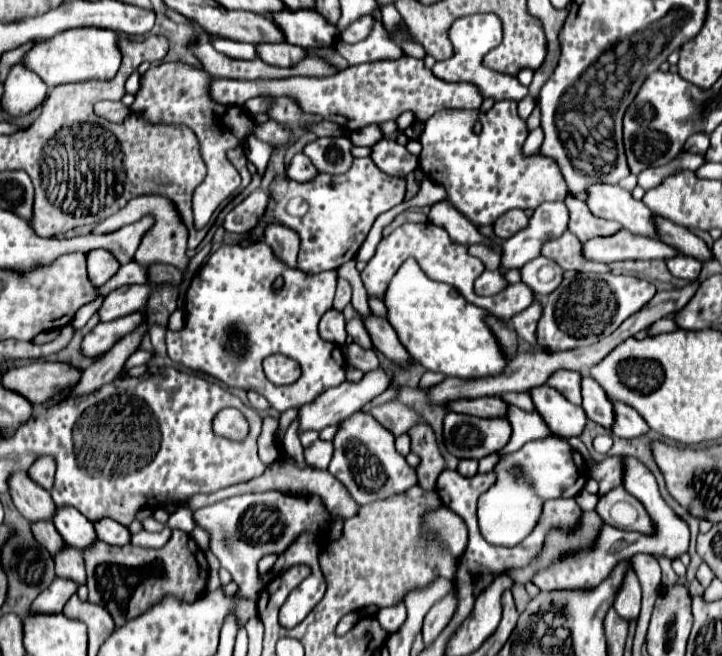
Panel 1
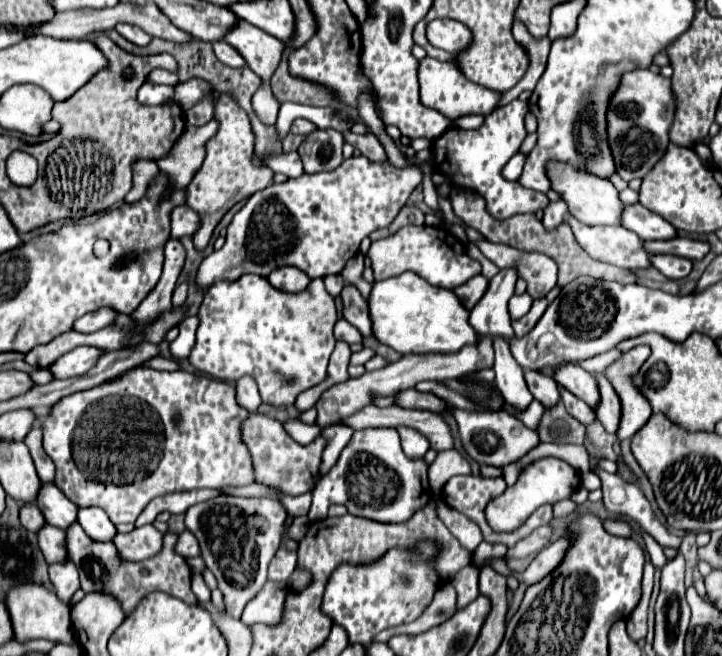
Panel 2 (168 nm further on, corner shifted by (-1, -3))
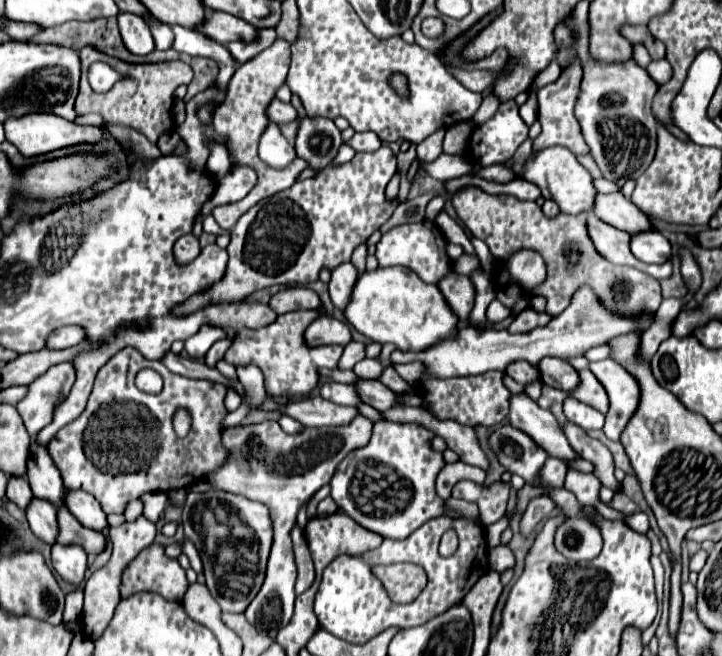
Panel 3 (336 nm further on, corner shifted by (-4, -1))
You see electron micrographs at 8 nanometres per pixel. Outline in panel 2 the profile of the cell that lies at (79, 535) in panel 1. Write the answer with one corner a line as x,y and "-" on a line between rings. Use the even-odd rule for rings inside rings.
42,484
40,500
36,504
44,514
46,522
60,530
68,530
76,522
76,514
78,514
76,504
64,498
64,494
56,488
56,484

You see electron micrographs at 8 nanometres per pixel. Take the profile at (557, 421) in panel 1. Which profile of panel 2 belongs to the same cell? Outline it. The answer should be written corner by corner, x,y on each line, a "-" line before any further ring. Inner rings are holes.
526,372
526,384
532,396
544,406
544,408
554,408
560,402
560,390
558,384
552,376
542,374
542,372

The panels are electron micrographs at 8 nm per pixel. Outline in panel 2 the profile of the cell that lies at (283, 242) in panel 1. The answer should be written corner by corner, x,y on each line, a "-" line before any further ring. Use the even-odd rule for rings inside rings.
280,266
270,272
268,282
284,292
300,292
308,286
310,278
306,276
306,272
294,268
294,266

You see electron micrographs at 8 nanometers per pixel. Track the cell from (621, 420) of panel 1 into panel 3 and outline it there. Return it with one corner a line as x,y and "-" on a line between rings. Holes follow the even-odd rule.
579,370
579,386
573,390
571,394
573,398
577,398
579,402
585,402
589,406
593,406
599,412
607,412
607,392
603,390
601,382
597,382
597,378
587,370

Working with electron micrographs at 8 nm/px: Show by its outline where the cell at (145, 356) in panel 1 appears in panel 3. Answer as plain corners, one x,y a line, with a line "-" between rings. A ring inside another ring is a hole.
205,326
197,336
191,336
191,338
185,342
185,350
187,350
187,354
189,354
191,358
203,358
203,356
209,352
209,348
211,348
217,340
223,340
223,338
227,338
225,330

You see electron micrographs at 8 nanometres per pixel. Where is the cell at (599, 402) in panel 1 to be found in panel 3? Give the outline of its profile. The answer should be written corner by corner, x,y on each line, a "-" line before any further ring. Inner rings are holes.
543,358
535,368
539,370
539,376
541,376
543,384
547,384
551,388
571,392
579,384
579,376
577,376
575,368
569,366
565,360

